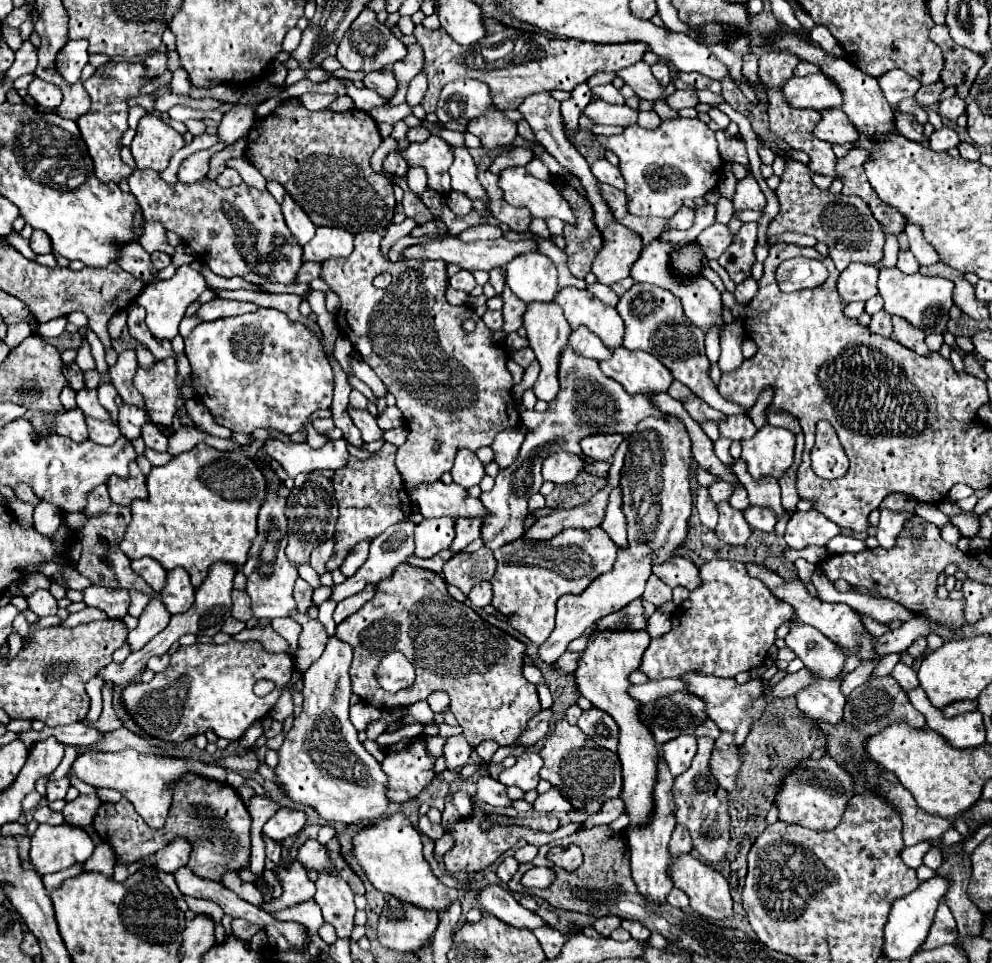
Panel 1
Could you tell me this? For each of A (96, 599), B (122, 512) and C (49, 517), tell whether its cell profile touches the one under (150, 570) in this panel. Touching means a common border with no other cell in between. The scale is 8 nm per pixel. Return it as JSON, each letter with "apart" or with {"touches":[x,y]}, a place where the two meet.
{"A":"apart","B":{"touches":[142,578]},"C":"apart"}

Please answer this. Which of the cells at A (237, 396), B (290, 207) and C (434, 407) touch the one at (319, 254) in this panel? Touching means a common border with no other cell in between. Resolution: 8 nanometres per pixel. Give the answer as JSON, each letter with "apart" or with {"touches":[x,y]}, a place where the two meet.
{"A":"apart","B":{"touches":[311,238]},"C":{"touches":[342,256]}}

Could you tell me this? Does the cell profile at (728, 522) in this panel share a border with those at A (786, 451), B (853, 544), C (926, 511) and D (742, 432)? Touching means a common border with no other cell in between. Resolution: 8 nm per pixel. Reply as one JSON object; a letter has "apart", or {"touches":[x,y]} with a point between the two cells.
{"A":"apart","B":"apart","C":"apart","D":"apart"}

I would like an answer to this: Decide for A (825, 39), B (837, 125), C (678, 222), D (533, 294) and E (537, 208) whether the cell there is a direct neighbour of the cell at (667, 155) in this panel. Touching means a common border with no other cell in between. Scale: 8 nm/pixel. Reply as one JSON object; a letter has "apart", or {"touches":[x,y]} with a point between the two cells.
{"A":"apart","B":"apart","C":{"touches":[676,211]},"D":"apart","E":"apart"}

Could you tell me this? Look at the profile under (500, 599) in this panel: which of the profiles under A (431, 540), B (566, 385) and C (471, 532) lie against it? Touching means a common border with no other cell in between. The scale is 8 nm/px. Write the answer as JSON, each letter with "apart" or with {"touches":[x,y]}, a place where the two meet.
{"A":"apart","B":{"touches":[507,543]},"C":"apart"}

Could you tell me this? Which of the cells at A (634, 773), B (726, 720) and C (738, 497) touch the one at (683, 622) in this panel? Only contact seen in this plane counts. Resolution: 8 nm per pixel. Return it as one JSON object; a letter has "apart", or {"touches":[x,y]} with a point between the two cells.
{"A":{"touches":[643,653]},"B":{"touches":[708,674]},"C":"apart"}

